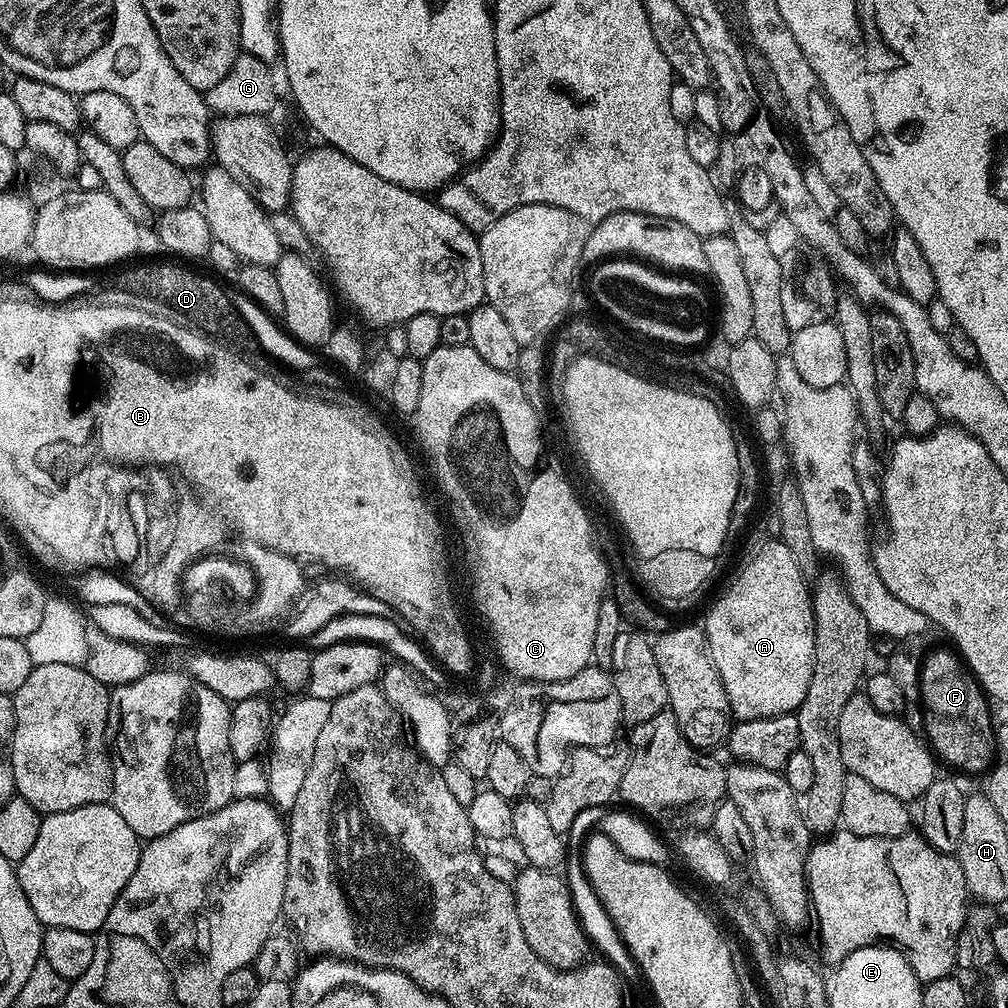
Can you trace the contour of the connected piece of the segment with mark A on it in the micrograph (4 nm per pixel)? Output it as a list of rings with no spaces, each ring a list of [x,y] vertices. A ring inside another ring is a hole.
[[[781,539],[759,545],[756,557],[717,598],[702,621],[708,653],[722,678],[737,721],[795,713],[806,698],[814,662],[809,581]]]

